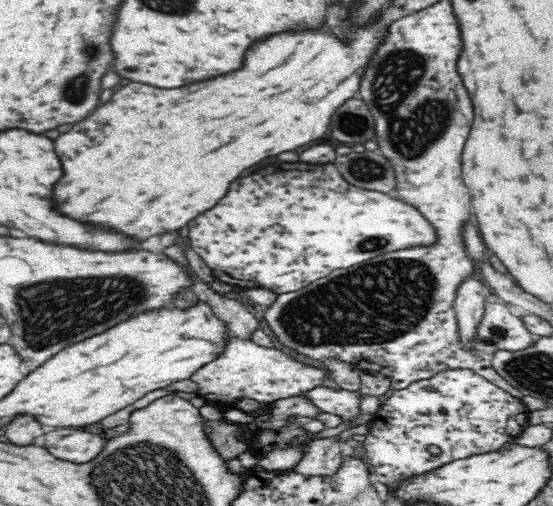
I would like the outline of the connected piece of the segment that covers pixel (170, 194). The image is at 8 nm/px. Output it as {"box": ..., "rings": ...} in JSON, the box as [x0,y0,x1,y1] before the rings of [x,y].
{"box":[54,17,388,241],"rings":[[[381,17],[370,25],[351,25],[347,19],[344,19],[348,31],[350,31],[348,43],[342,43],[342,41],[338,41],[338,37],[324,35],[320,31],[316,31],[316,33],[312,33],[312,31],[308,31],[308,33],[284,33],[284,35],[280,33],[280,35],[268,37],[268,39],[256,43],[256,47],[252,47],[252,51],[248,51],[248,59],[246,59],[242,71],[236,71],[232,75],[220,75],[220,77],[204,81],[204,83],[192,83],[192,85],[178,87],[178,89],[156,89],[156,87],[150,87],[144,83],[130,83],[130,85],[122,87],[120,91],[113,93],[108,102],[102,103],[86,118],[71,125],[66,133],[62,133],[56,139],[56,153],[60,155],[60,161],[62,161],[64,173],[66,173],[66,177],[62,177],[60,183],[56,183],[56,193],[54,193],[56,203],[60,203],[60,211],[64,211],[66,215],[72,215],[74,219],[78,219],[82,223],[94,221],[96,225],[104,225],[104,227],[124,231],[124,233],[134,235],[142,241],[146,237],[160,235],[164,231],[174,231],[178,227],[183,227],[188,221],[191,222],[196,215],[212,209],[228,193],[230,183],[234,179],[238,179],[242,175],[242,171],[246,171],[248,167],[256,165],[258,161],[262,161],[266,157],[280,155],[286,149],[294,151],[296,147],[306,145],[314,139],[321,139],[322,135],[327,133],[331,117],[338,109],[338,105],[342,105],[350,97],[356,97],[364,67],[372,57],[374,49],[378,47],[380,39],[387,34],[388,26],[381,26],[380,29],[380,20]]]}

